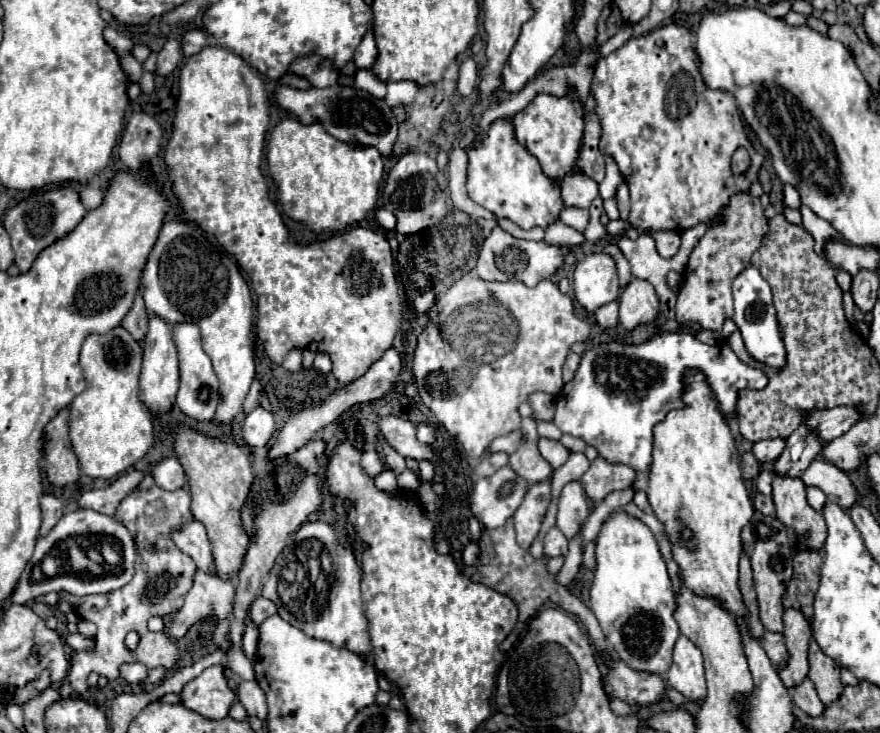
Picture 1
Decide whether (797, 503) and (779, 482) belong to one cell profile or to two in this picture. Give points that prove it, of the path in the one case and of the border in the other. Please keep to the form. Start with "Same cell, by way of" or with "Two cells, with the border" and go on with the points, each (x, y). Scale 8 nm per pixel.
Same cell, by way of (796, 500)

